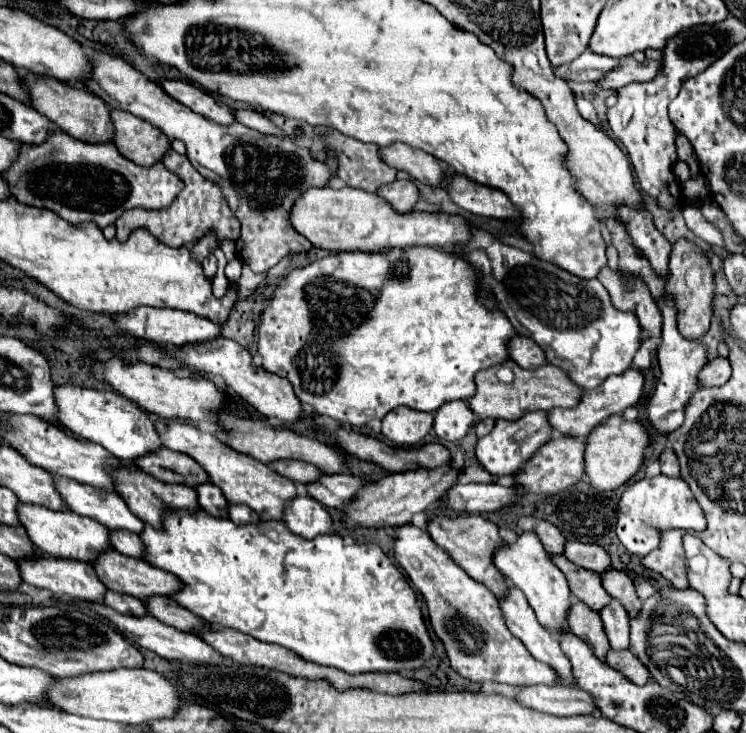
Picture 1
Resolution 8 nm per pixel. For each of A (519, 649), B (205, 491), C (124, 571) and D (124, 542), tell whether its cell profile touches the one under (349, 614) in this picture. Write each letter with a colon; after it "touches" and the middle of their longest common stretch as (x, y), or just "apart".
A: touches (410, 583)
B: touches (211, 514)
C: touches (165, 571)
D: touches (144, 545)

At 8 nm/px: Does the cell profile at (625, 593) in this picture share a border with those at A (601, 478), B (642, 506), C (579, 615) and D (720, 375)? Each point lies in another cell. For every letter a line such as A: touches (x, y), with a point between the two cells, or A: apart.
A: apart
B: apart
C: apart
D: apart

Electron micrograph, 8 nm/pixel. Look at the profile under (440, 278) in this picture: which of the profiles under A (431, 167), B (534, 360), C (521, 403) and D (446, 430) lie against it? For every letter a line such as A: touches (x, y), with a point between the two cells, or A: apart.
A: apart
B: touches (507, 344)
C: touches (475, 382)
D: touches (449, 402)

